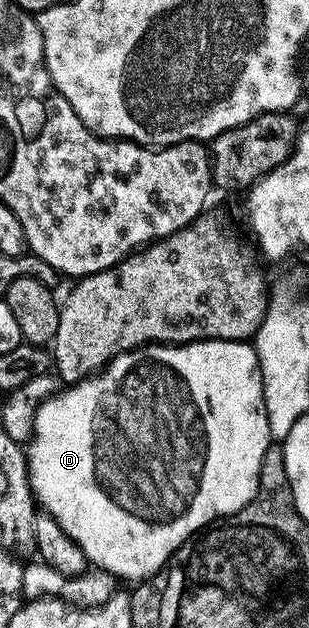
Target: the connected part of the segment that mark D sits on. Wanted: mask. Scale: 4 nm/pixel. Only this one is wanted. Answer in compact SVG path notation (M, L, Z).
M212 338L205 342L185 342L176 346L167 346L159 354L160 347L155 344L148 344L139 347L137 350L127 350L123 354L119 354L106 368L96 373L90 378L84 378L82 382L68 385L66 388L60 389L49 400L45 400L37 412L37 420L35 421L35 437L29 443L29 453L27 454L27 472L31 484L32 495L40 507L46 513L52 514L61 524L63 531L79 545L81 552L87 558L88 563L92 567L108 570L115 575L116 579L135 578L134 580L146 580L152 574L158 572L166 562L169 561L175 549L188 538L199 533L205 526L210 526L219 521L221 518L227 518L230 514L236 514L241 508L245 508L245 504L249 504L249 500L253 500L255 493L259 491L259 473L261 472L261 456L265 456L267 449L273 444L271 433L269 432L269 420L267 413L263 407L263 377L259 371L259 361L257 360L257 352L254 345L250 341L242 342L226 342L220 338Z

